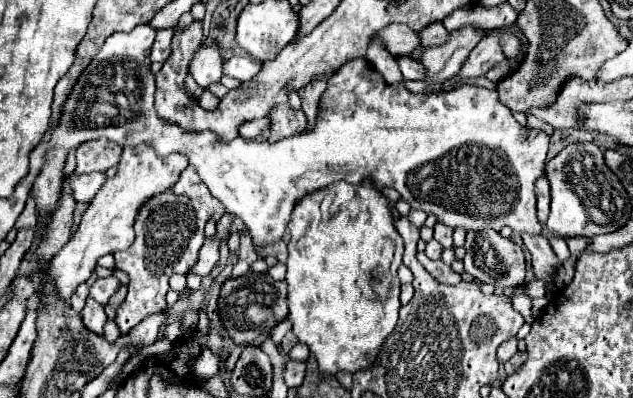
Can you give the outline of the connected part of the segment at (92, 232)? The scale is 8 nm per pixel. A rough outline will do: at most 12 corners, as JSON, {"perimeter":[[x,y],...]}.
{"perimeter":[[124,148],[118,172],[52,258],[70,298],[104,254],[134,242],[138,208],[176,184],[188,158]]}

